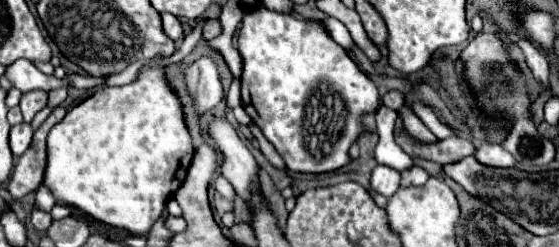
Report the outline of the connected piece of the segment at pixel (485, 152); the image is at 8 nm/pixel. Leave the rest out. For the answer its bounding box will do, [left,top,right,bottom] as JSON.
[476,143,516,167]

